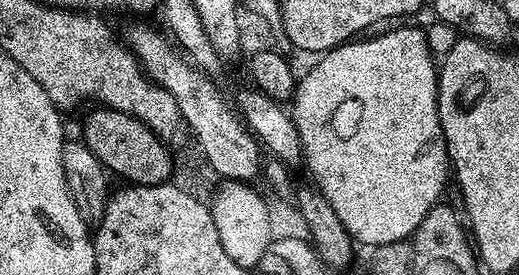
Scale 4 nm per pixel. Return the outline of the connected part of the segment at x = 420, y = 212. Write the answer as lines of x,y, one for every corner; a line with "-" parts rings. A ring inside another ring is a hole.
396,27
385,35
376,35
373,39
360,37
355,41
341,43
333,51
321,54
316,67
309,69
305,75
299,76
296,94
290,103
292,122
300,134
300,150
303,158
308,158
308,171
312,174
311,182
330,201
334,213
338,213
338,221
357,244
365,243
368,249
378,245
386,245
390,241
402,241
416,234
418,225
426,217
430,208
441,202
440,194
444,191
444,167
446,171
446,144
444,130
440,128
440,114
436,104
436,80
438,67
432,63
432,55
428,52
428,39
416,27

